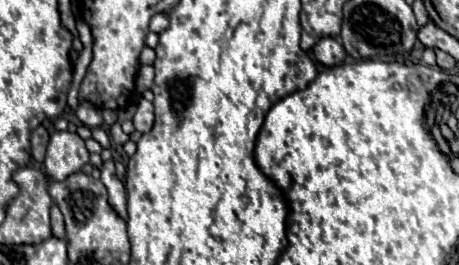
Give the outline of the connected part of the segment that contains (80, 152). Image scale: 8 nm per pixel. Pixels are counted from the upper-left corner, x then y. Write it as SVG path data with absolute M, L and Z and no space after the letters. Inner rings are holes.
M54 132L46 150L46 174L52 180L66 180L70 174L76 174L90 154L84 146L84 140L76 132Z

